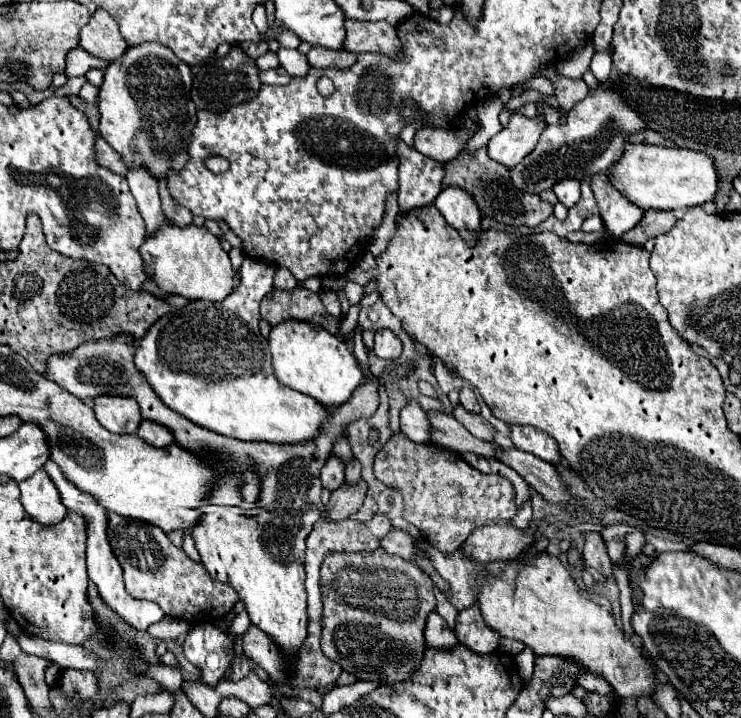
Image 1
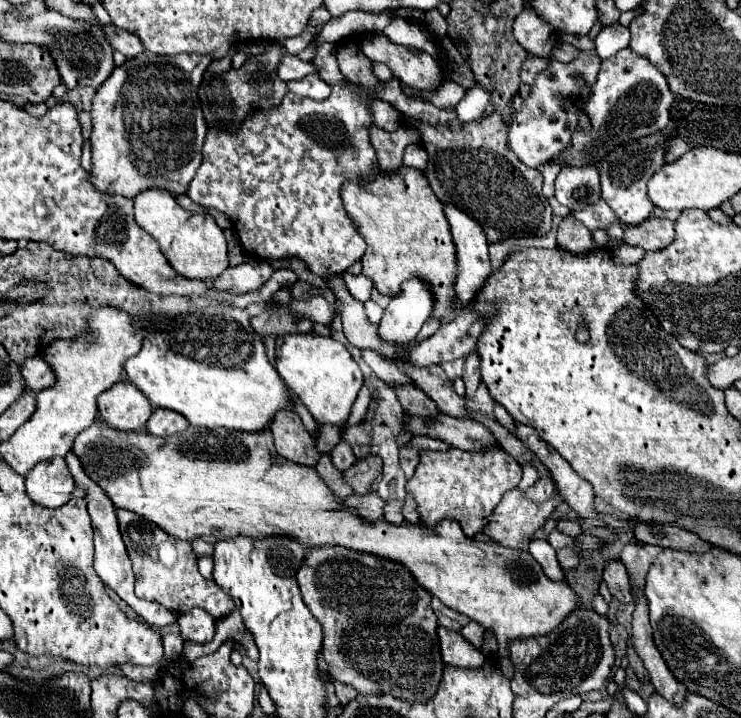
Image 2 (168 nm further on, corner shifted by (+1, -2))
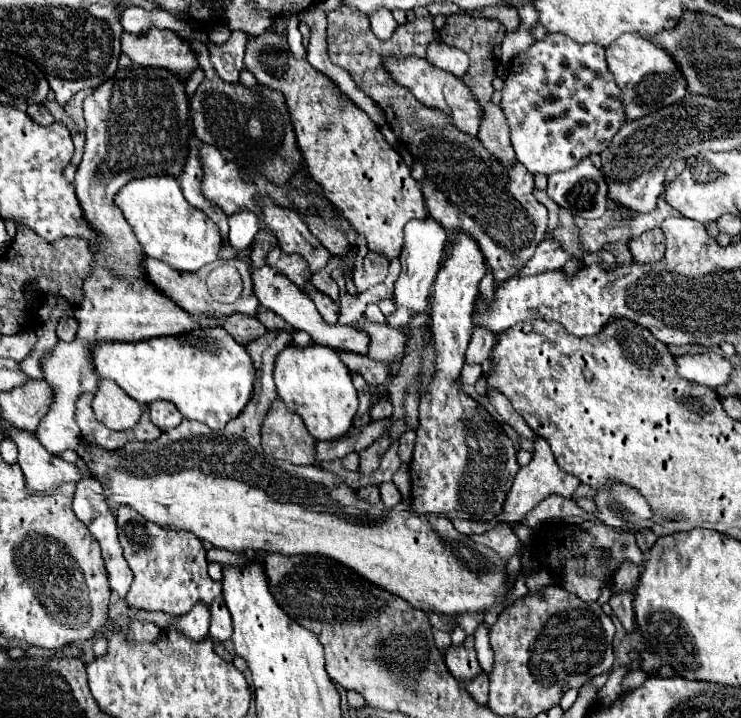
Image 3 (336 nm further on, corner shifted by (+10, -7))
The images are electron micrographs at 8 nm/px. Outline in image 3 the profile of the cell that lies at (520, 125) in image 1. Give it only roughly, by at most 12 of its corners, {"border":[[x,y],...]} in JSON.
{"border":[[548,34],[500,102],[518,162],[552,174],[626,122],[606,50]]}

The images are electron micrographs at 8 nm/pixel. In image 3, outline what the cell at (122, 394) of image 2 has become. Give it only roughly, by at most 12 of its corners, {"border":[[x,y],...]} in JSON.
{"border":[[100,380],[92,408],[112,430],[132,428],[142,414],[112,380]]}

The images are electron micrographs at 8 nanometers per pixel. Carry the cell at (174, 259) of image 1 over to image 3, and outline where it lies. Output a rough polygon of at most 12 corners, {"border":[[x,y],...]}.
{"border":[[178,178],[130,180],[114,200],[146,256],[176,270],[218,258],[218,226]]}

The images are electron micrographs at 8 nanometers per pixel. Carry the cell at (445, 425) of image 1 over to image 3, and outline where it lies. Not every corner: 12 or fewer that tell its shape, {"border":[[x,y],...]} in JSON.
{"border":[[338,350],[348,370],[368,386],[380,386],[388,376],[386,364],[370,356]]}

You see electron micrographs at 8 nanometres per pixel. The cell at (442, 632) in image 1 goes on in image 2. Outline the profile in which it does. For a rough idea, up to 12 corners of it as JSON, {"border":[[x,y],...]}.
{"border":[[437,627],[443,663],[477,667],[485,655],[457,631]]}

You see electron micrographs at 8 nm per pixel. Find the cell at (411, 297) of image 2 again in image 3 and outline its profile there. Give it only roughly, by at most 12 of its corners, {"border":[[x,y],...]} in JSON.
{"border":[[432,216],[404,226],[398,310],[388,326],[408,328],[426,310],[448,232]]}

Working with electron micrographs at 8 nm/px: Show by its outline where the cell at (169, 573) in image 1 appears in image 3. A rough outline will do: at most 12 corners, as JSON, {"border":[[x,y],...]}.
{"border":[[116,512],[134,608],[182,616],[222,584],[186,530]]}

